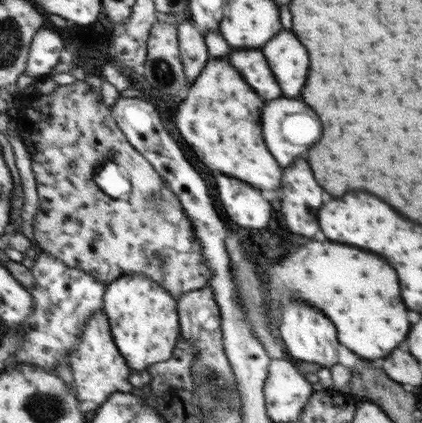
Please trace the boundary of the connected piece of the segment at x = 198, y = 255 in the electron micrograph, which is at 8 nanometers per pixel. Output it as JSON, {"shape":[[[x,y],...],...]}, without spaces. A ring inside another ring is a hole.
{"shape":[[[77,80],[51,94],[35,95],[26,100],[25,105],[23,117],[28,118],[29,125],[21,128],[21,134],[31,151],[39,181],[42,203],[33,227],[42,251],[60,258],[70,267],[89,271],[107,286],[124,276],[141,273],[161,283],[178,300],[184,294],[211,286],[214,272],[182,198],[129,140],[128,134],[119,126],[113,108],[105,104],[103,94],[93,90],[89,82]],[[109,161],[122,165],[133,182],[134,191],[130,198],[111,198],[97,184],[96,168]]]}

